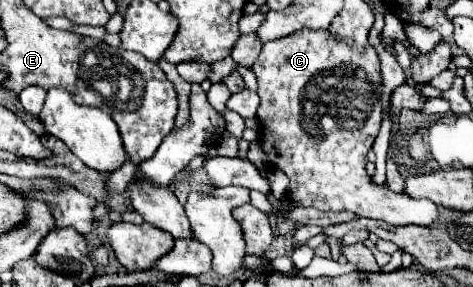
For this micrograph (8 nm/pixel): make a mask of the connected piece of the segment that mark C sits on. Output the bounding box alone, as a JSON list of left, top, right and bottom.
[251,30,439,226]

